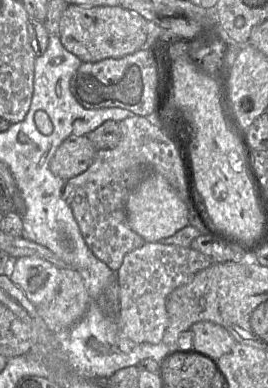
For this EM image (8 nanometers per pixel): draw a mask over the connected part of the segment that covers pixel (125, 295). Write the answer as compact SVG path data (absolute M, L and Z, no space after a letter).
M146 242L129 252L118 272L115 272L119 286L118 348L129 353L142 343L161 343L168 326L167 296L212 264L214 261L209 256L191 247L161 242Z

